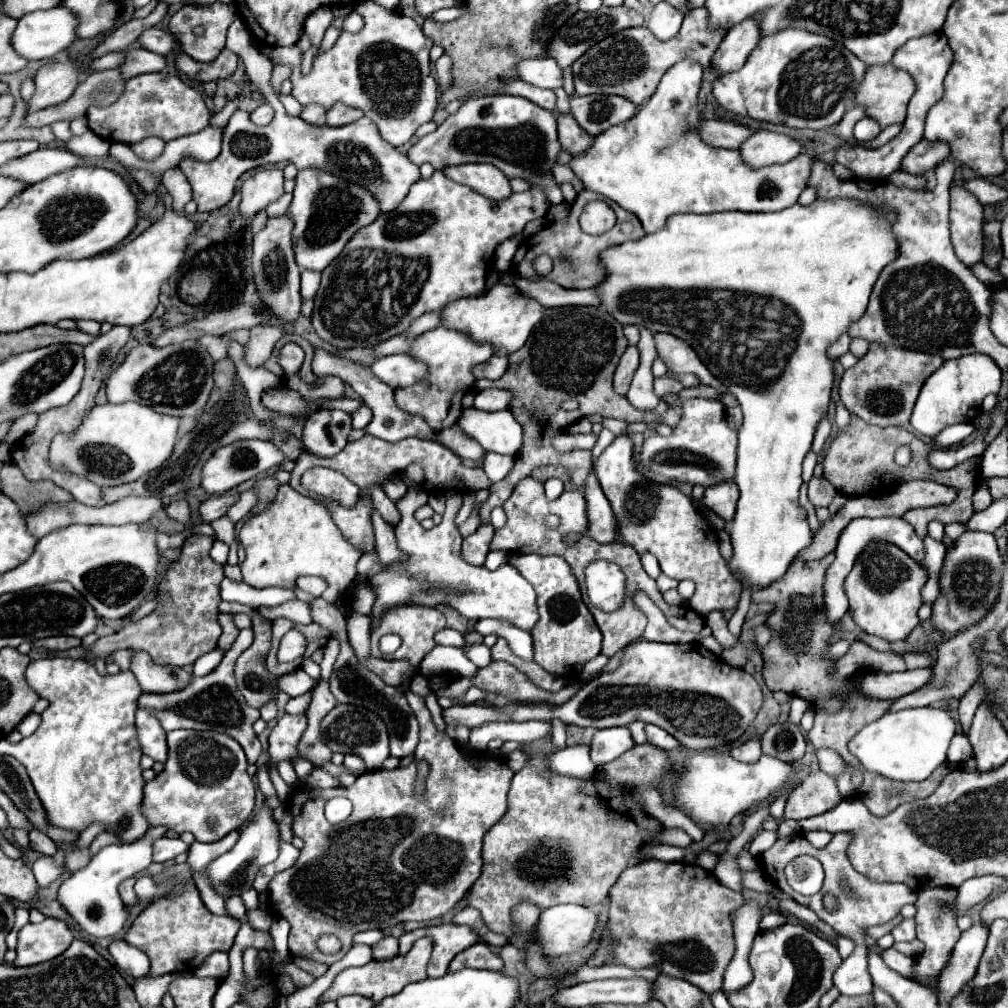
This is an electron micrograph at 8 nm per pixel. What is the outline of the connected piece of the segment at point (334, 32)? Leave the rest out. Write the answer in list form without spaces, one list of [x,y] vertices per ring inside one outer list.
[[[330,26],[328,30],[326,30],[326,34],[324,34],[324,40],[322,40],[322,46],[320,46],[320,50],[318,50],[318,54],[322,54],[324,50],[330,50],[332,46],[334,46],[334,42],[336,42],[336,36],[340,34],[340,30],[338,28],[334,28],[334,26]]]

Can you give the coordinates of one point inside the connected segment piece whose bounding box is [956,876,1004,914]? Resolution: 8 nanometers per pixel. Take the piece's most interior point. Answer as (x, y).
(974, 890)

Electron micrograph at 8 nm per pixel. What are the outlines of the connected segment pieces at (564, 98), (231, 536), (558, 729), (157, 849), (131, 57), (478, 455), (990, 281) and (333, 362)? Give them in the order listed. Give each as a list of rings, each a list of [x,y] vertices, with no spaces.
[[[559,88],[555,91],[556,105],[555,111],[560,114],[570,113],[570,99],[563,88]]]
[[[224,516],[224,518],[218,518],[218,520],[210,522],[210,526],[214,528],[216,538],[226,542],[230,546],[230,550],[232,550],[232,558],[228,558],[228,564],[238,564],[238,554],[236,554],[238,540],[236,540],[236,526],[234,526],[234,522],[228,516]]]
[[[552,720],[554,722],[554,732],[552,732],[552,744],[560,750],[566,746],[566,732],[562,728],[562,722],[560,720]]]
[[[160,838],[154,842],[152,860],[154,862],[168,862],[186,850],[188,850],[188,846],[180,838]]]
[[[134,48],[126,52],[126,62],[122,62],[118,70],[120,70],[122,80],[130,80],[132,76],[140,76],[148,72],[162,72],[164,66],[166,66],[164,56],[144,50],[144,48]]]
[[[452,426],[448,430],[442,430],[438,432],[438,438],[444,446],[448,446],[454,454],[458,456],[464,456],[464,458],[470,458],[476,462],[476,468],[482,468],[482,460],[484,460],[484,450],[470,438],[466,436],[458,426]]]
[[[982,262],[972,264],[972,266],[970,266],[970,270],[972,270],[972,272],[974,272],[974,276],[978,276],[986,286],[996,286],[996,284],[1002,284],[1002,282],[1004,282],[1004,276],[1002,276],[1000,272],[990,270],[990,268],[988,268],[988,266],[984,266]]]
[[[316,350],[314,354],[314,362],[312,362],[312,370],[314,374],[318,376],[340,376],[344,382],[348,382],[356,394],[362,398],[362,402],[372,410],[374,418],[372,422],[366,426],[366,432],[372,434],[372,436],[378,436],[382,440],[388,440],[388,442],[398,442],[402,438],[408,438],[408,436],[418,436],[418,438],[432,438],[434,430],[428,428],[428,424],[420,418],[420,416],[414,416],[414,414],[408,414],[408,412],[402,412],[402,408],[398,408],[398,404],[394,402],[394,390],[390,386],[386,386],[384,382],[380,382],[376,376],[372,376],[372,372],[364,366],[358,366],[346,358],[338,358],[330,352],[324,352],[324,350]]]

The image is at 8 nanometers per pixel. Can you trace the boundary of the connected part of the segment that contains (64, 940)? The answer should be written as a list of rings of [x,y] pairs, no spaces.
[[[46,918],[40,924],[26,924],[18,934],[18,956],[14,966],[32,966],[54,956],[60,956],[74,940],[72,930],[56,918]]]

